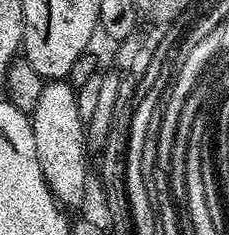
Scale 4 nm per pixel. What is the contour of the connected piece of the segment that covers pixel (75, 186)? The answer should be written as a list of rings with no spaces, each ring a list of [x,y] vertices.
[[[66,80],[47,81],[42,87],[40,98],[36,100],[36,108],[29,115],[32,136],[36,140],[37,173],[63,207],[80,205],[86,194],[86,146],[88,147],[84,110],[82,114],[78,98],[68,83]]]

